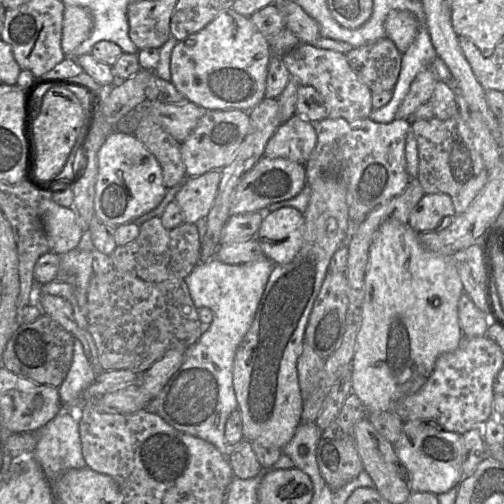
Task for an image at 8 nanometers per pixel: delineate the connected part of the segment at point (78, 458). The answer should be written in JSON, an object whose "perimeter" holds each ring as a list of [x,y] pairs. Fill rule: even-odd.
{"perimeter":[[[63,407],[52,420],[31,432],[36,432],[38,439],[34,457],[49,483],[56,481],[67,470],[86,467],[78,423]]]}

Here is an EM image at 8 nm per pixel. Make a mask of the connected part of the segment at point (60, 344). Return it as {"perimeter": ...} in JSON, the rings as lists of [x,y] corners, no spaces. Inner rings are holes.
{"perimeter":[[[47,315],[21,324],[9,339],[2,355],[2,367],[38,384],[58,388],[64,381],[73,359],[74,336]]]}

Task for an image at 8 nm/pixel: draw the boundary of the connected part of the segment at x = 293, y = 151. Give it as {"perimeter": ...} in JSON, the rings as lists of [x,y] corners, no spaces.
{"perimeter":[[[294,114],[276,129],[266,144],[264,156],[284,158],[305,165],[315,145],[314,124]]]}

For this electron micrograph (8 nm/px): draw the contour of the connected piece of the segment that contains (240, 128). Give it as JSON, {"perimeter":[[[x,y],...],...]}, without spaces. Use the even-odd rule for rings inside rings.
{"perimeter":[[[243,110],[206,111],[189,136],[181,142],[180,153],[187,177],[221,170],[234,157],[250,129],[249,114]]]}

